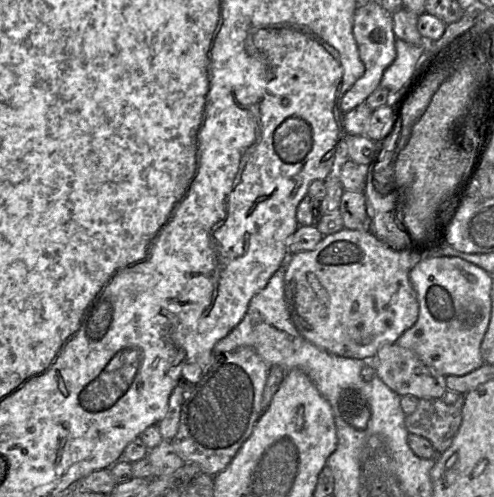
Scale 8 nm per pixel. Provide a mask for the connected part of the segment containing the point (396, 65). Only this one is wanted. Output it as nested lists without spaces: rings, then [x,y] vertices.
[[[395,40],[396,57],[384,71],[379,86],[391,93],[399,93],[415,72],[417,62],[425,52],[425,45],[413,45]]]

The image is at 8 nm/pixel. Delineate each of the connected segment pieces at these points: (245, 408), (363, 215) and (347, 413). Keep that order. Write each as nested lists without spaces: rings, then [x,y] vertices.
[[[250,346],[238,347],[233,351],[215,355],[209,371],[197,383],[184,385],[183,404],[177,434],[172,439],[175,452],[185,464],[195,464],[202,473],[216,476],[231,462],[239,448],[253,431],[263,413],[262,395],[269,366]]]
[[[344,190],[340,202],[340,211],[344,228],[351,230],[370,230],[371,219],[367,214],[364,191]]]
[[[345,389],[343,394],[339,395],[338,402],[341,416],[347,424],[361,430],[367,427],[371,409],[360,389]]]

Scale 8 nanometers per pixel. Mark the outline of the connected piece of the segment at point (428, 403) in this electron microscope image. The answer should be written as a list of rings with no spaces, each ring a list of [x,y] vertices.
[[[464,395],[453,405],[447,405],[442,399],[420,399],[416,410],[406,416],[406,428],[409,433],[429,440],[437,454],[443,453],[459,430],[464,404]]]

